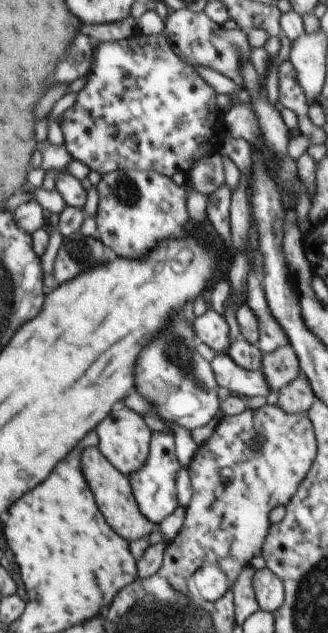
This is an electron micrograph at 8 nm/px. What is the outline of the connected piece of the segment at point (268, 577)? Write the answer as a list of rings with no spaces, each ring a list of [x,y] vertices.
[[[268,568],[255,571],[253,593],[255,593],[259,610],[271,613],[283,605],[285,598],[283,582]]]

